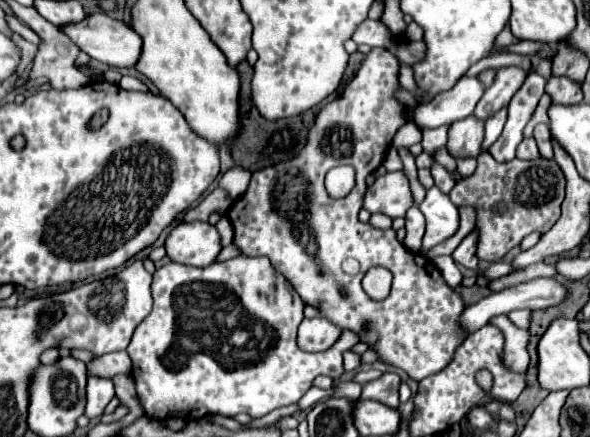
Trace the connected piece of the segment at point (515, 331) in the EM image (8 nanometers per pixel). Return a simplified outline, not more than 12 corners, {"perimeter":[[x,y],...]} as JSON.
{"perimeter":[[507,316],[491,320],[503,330],[505,366],[527,370],[529,330]]}

